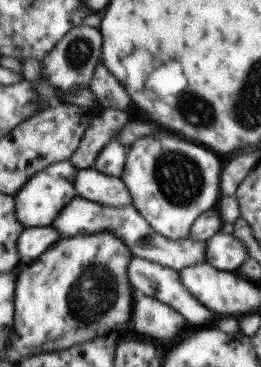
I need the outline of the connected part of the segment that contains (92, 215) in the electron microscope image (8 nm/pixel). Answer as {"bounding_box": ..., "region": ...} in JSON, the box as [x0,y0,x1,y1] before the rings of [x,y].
{"bounding_box":[50,195,206,273],"region":[[[76,195],[76,197],[72,198],[71,201],[63,207],[62,211],[50,226],[56,229],[56,231],[60,231],[62,237],[68,238],[78,234],[114,232],[117,238],[122,239],[128,246],[133,256],[159,263],[179,273],[182,273],[184,268],[202,263],[206,260],[206,242],[193,240],[192,238],[172,241],[156,233],[132,204],[115,208],[112,206],[103,206]]]}

